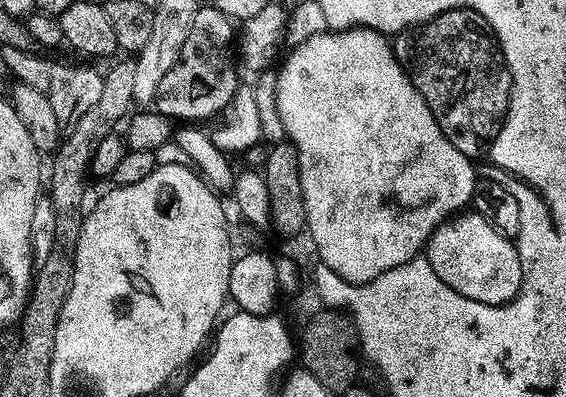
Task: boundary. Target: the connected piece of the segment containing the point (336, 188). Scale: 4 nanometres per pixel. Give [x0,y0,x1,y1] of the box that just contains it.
[274,28,476,284]

